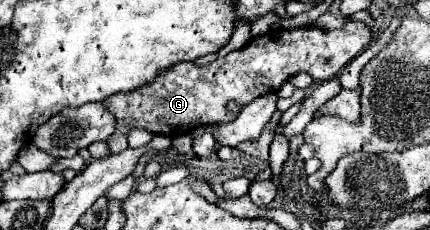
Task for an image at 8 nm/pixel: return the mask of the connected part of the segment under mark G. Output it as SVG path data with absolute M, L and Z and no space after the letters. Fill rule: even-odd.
M346 20L340 30L280 30L252 38L252 42L248 42L244 48L234 50L224 58L216 58L206 66L198 66L194 62L174 64L172 68L164 70L152 84L136 88L136 92L108 96L102 102L106 110L116 118L116 130L106 138L106 144L112 152L122 152L128 146L124 140L132 128L176 138L196 126L230 122L234 116L226 110L226 102L234 100L244 106L262 94L276 92L288 78L298 72L306 72L320 82L330 80L368 46L370 34L370 26L350 20Z

